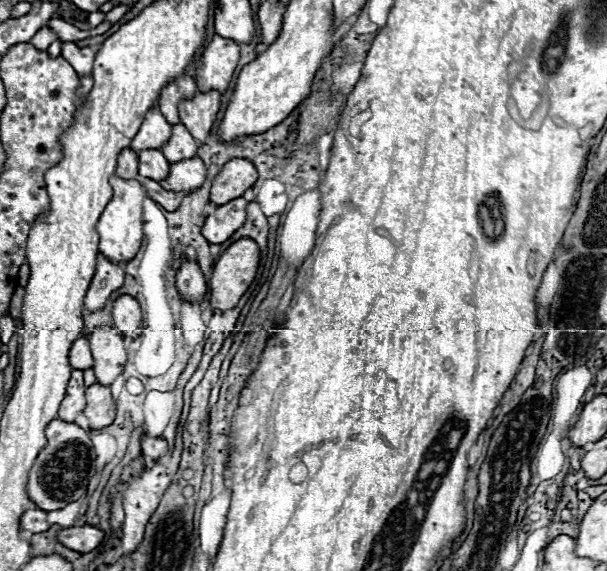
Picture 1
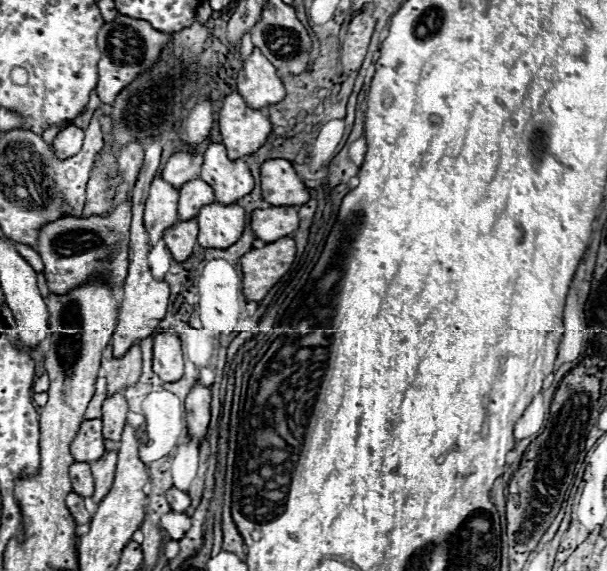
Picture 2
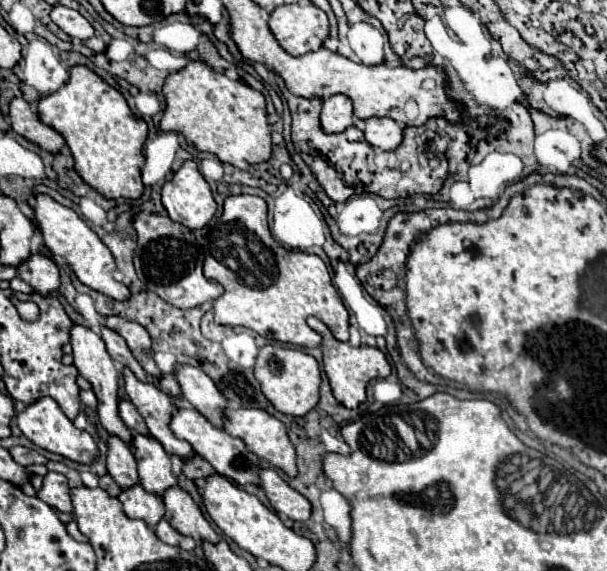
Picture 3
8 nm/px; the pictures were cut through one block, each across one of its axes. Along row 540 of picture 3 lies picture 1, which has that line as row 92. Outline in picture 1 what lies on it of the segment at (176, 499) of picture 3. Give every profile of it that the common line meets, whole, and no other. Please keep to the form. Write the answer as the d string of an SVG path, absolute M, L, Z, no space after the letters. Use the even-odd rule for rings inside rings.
M196 92L192 100L184 100L180 104L180 120L188 128L188 132L204 144L210 138L212 126L220 112L220 94L218 92Z

